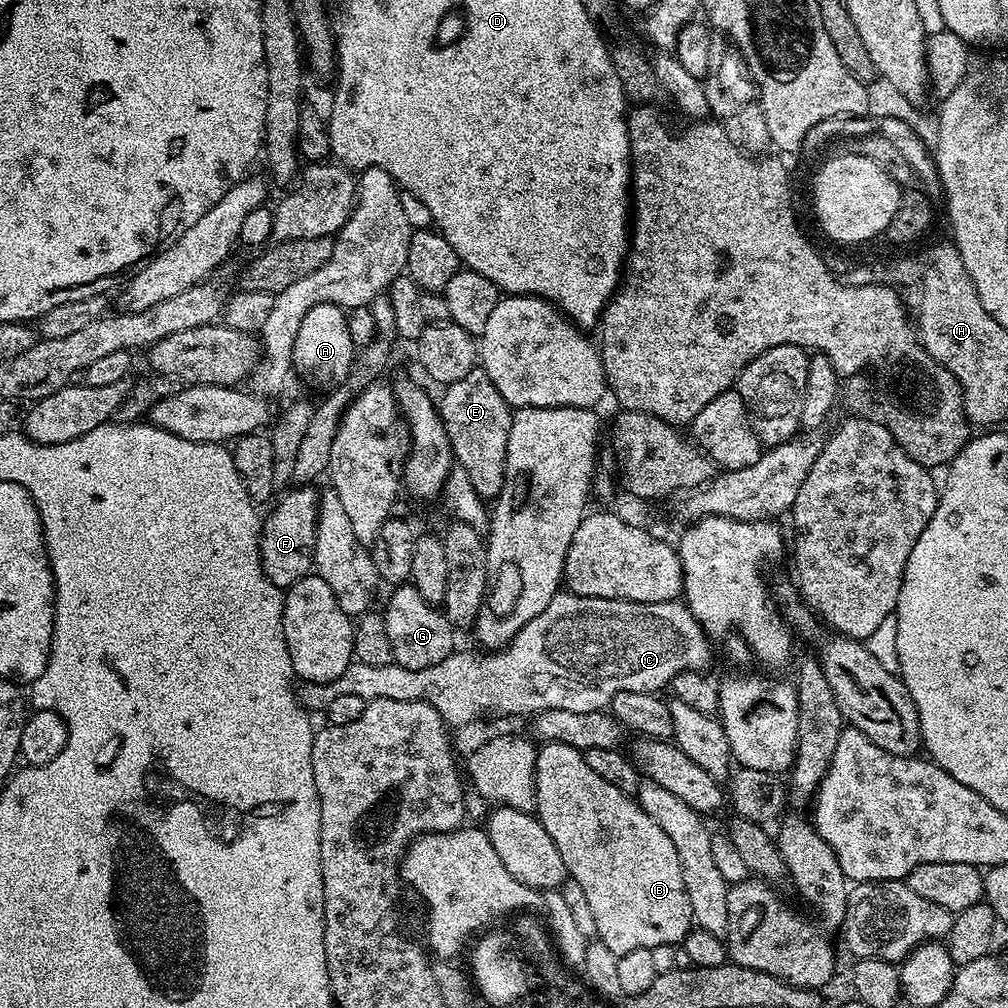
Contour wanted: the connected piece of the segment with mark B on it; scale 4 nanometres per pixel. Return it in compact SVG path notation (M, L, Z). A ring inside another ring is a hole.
M550 740L536 749L536 807L534 815L541 826L554 838L558 854L566 866L569 877L586 893L586 902L594 913L596 936L618 958L627 958L632 950L649 948L660 950L667 944L683 945L694 928L690 910L690 894L682 882L682 866L674 842L658 827L658 822L642 810L642 806L629 793L610 786L606 778L594 774L586 766L584 753L574 746Z

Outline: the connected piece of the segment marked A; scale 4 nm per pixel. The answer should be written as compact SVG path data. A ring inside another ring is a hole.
M319 303L306 312L298 326L292 355L293 369L323 390L340 387L347 381L356 349L350 337L347 313L336 304Z

